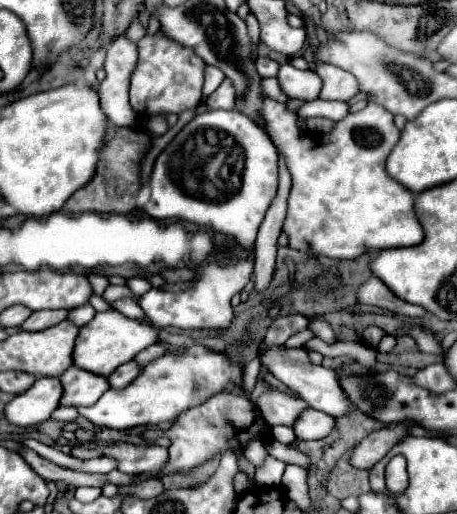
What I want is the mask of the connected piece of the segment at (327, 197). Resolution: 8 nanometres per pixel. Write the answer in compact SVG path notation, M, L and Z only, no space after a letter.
M263 96L261 126L271 136L273 144L285 158L293 186L287 198L287 218L283 232L289 238L289 246L309 256L327 256L335 260L351 260L369 248L401 248L415 246L423 240L423 230L413 214L413 194L399 182L393 182L385 172L385 158L399 140L399 130L393 124L389 110L377 102L369 102L361 112L347 114L323 136L307 134L297 126L297 114L269 96Z

